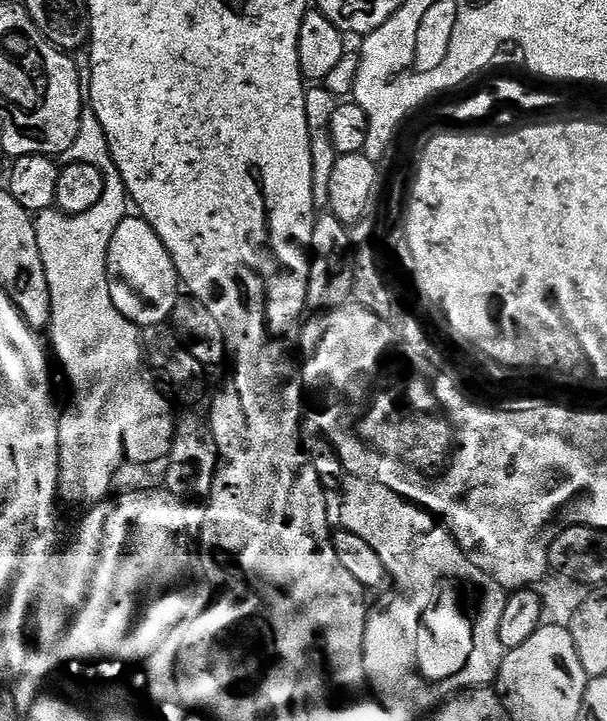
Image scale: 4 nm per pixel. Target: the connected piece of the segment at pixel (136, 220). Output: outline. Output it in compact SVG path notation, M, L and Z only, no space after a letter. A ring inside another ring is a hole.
M139 215L125 218L108 243L108 293L114 306L141 329L163 324L171 317L182 285L176 267L158 234Z

